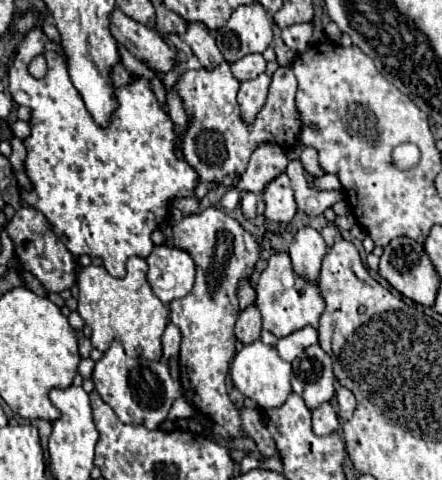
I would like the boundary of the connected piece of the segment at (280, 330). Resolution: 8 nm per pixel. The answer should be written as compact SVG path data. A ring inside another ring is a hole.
M277 253L269 259L267 269L261 273L257 285L257 309L263 317L263 329L271 331L275 337L287 337L289 333L303 329L305 325L317 327L317 321L325 309L325 301L321 301L321 293L317 285L301 279L293 267L287 253Z

